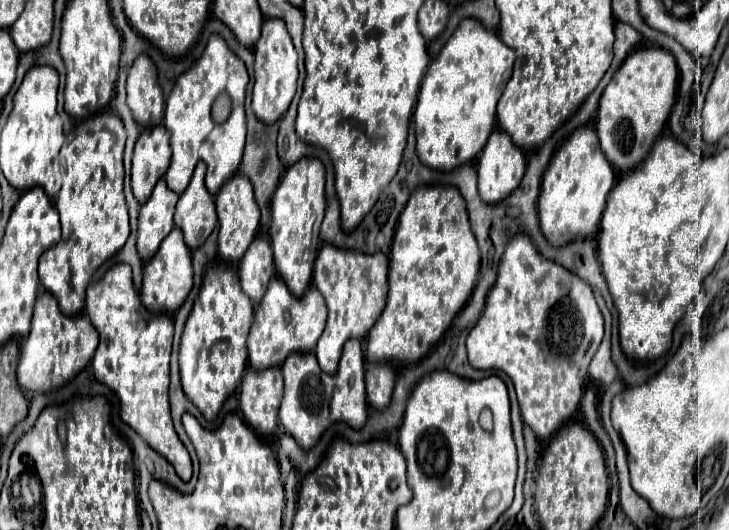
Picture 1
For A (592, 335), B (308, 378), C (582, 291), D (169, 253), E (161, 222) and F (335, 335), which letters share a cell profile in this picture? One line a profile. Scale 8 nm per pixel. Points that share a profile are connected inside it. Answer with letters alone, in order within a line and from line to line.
A C
B
D
E
F

